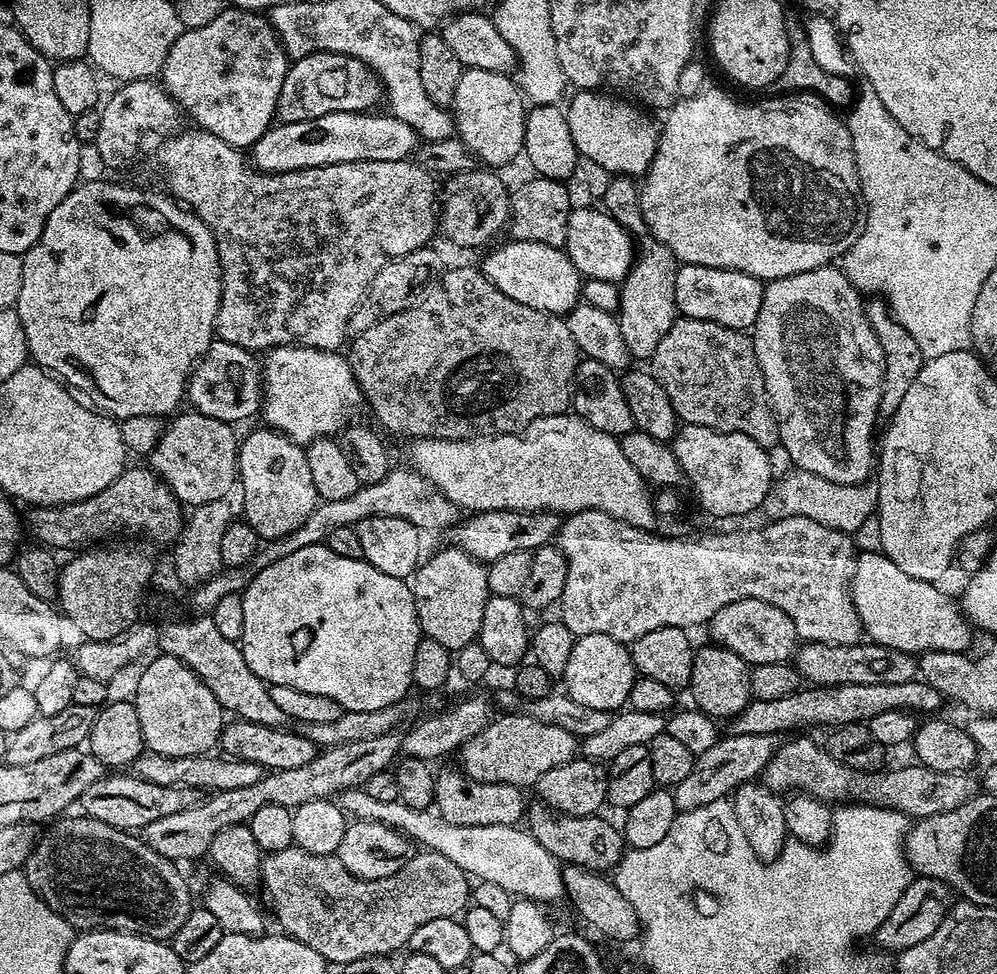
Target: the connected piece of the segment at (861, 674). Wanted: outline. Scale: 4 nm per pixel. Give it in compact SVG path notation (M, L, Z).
M804 642L794 653L794 663L801 677L809 685L822 688L837 688L843 684L858 686L902 684L915 680L918 676L918 660L913 653L894 650L871 642L850 646L834 646L826 642Z

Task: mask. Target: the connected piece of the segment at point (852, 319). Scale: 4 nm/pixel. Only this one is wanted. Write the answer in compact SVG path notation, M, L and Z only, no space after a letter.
M825 266L806 270L800 274L769 280L764 286L764 297L758 310L758 318L750 335L754 354L758 358L758 366L764 375L768 401L772 404L772 410L776 413L778 430L780 431L779 447L793 460L795 467L802 472L818 474L835 484L863 484L874 472L874 444L872 448L872 430L878 421L880 410L880 395L884 389L884 360L882 346L874 334L874 330L868 321L868 313L863 303L855 300L858 289L848 280L848 273L840 266Z

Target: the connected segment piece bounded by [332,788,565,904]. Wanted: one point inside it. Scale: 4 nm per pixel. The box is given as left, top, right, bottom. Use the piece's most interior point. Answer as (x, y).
(509, 856)

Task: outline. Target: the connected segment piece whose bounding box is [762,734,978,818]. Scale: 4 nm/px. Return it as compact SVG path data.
M808 734L785 740L766 762L762 773L764 787L775 794L803 794L815 796L823 802L859 802L877 808L890 808L906 818L923 818L962 806L978 792L977 777L975 780L968 776L972 774L967 771L943 772L911 762L905 768L896 768L893 772L856 772L836 761L821 741L819 744L818 741L811 740Z

